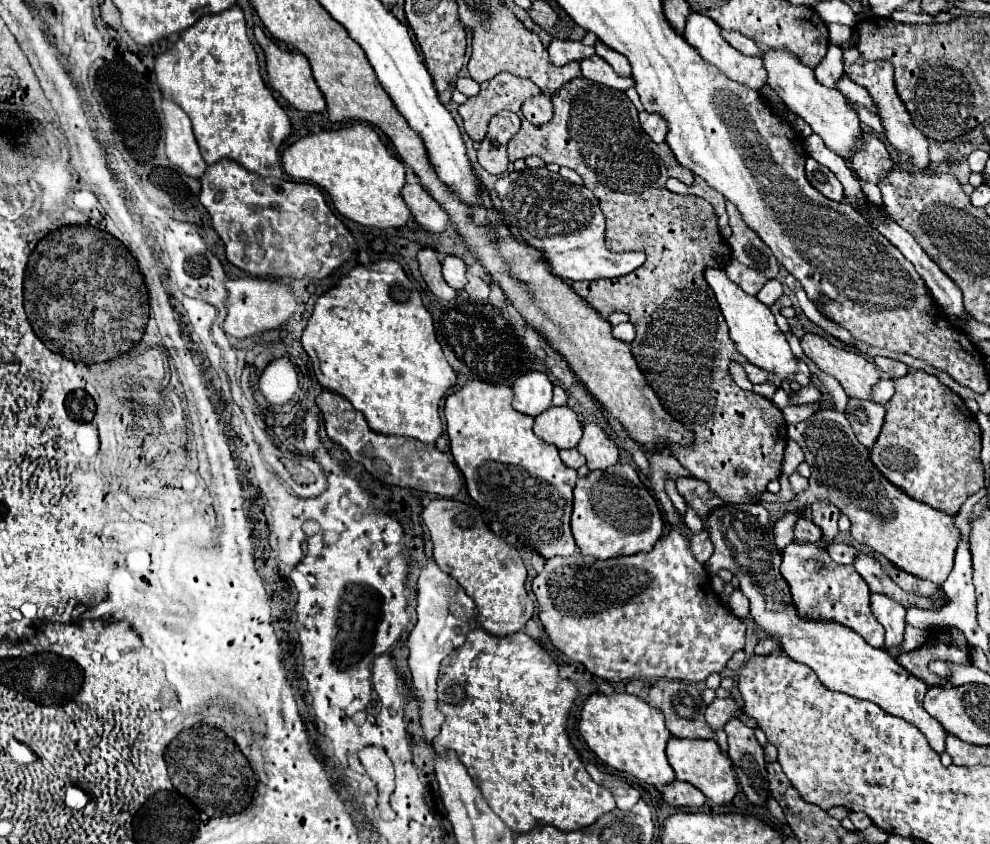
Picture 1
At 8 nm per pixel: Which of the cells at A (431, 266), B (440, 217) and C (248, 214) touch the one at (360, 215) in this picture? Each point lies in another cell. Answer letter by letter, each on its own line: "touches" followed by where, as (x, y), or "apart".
A: apart
B: touches (404, 202)
C: touches (312, 183)

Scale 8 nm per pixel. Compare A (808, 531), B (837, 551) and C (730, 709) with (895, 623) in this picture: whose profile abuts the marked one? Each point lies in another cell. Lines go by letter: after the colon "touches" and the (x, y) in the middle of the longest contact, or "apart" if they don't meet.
A: apart
B: apart
C: apart

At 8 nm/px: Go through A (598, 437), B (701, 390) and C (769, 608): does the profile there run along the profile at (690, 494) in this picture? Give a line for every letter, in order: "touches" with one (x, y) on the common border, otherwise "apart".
A: apart
B: touches (708, 487)
C: touches (712, 510)

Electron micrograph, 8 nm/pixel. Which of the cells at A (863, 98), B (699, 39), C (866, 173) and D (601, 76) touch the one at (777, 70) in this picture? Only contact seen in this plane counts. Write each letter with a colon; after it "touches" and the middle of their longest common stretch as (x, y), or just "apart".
A: touches (843, 95)
B: touches (764, 69)
C: touches (860, 146)
D: apart

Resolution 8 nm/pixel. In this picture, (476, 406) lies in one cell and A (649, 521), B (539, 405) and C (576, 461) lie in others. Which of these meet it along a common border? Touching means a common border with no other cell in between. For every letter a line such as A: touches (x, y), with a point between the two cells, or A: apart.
A: touches (570, 516)
B: touches (514, 407)
C: touches (563, 462)

